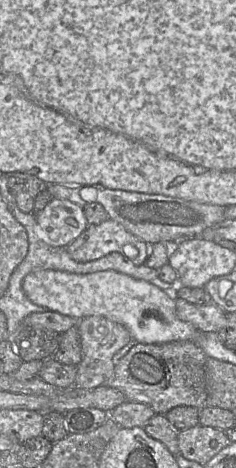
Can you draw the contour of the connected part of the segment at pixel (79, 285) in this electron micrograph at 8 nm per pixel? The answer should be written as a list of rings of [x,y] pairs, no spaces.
[[[37,270],[25,276],[22,289],[34,304],[55,311],[76,320],[89,316],[102,316],[125,326],[134,341],[143,344],[168,343],[175,341],[195,341],[199,330],[192,324],[182,321],[176,314],[175,296],[171,287],[160,287],[145,280],[106,270],[87,274],[76,274],[57,270]]]

